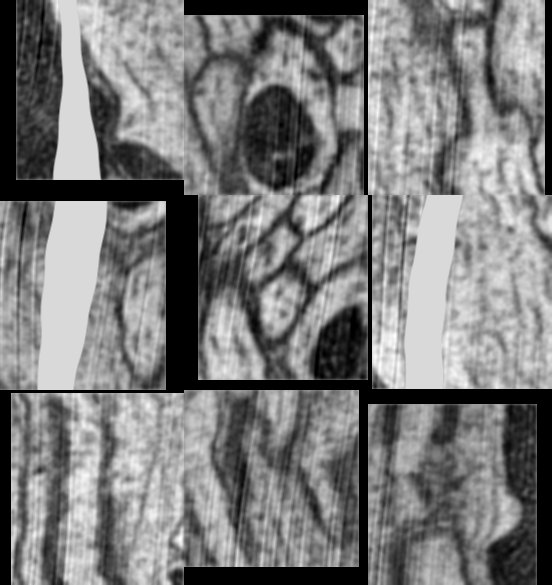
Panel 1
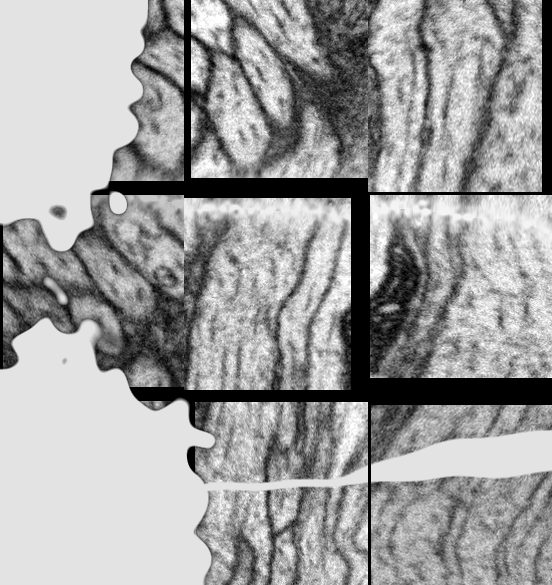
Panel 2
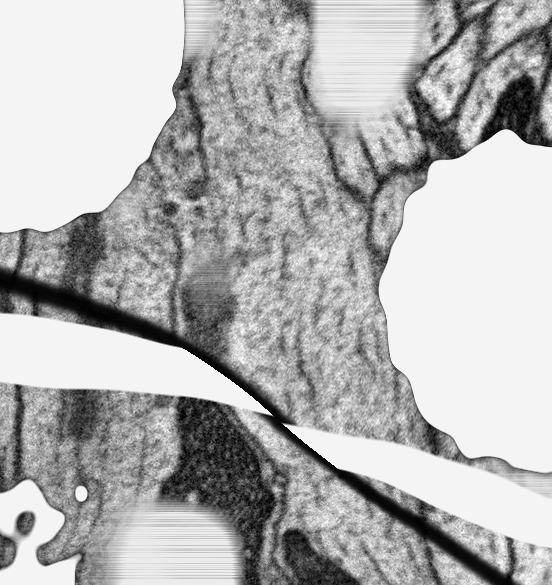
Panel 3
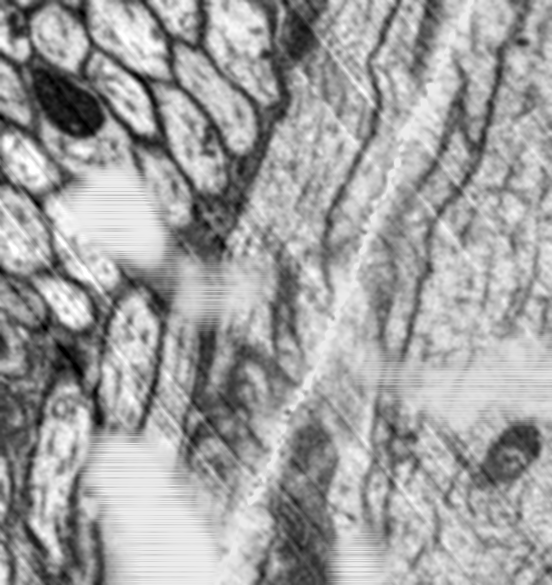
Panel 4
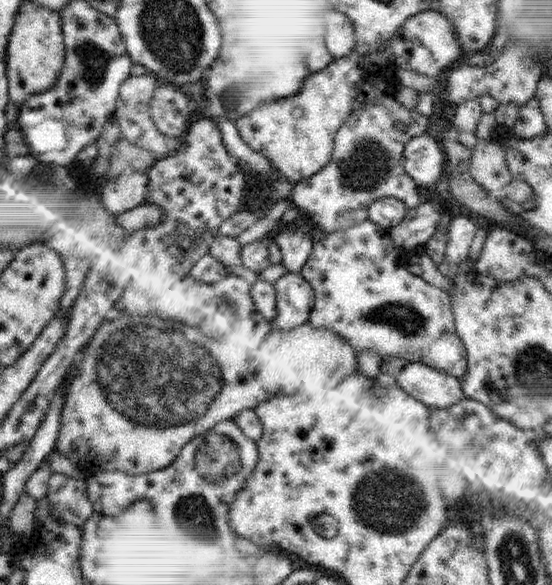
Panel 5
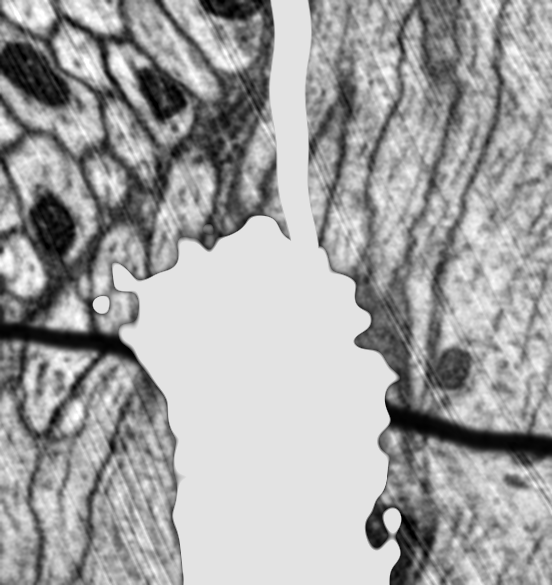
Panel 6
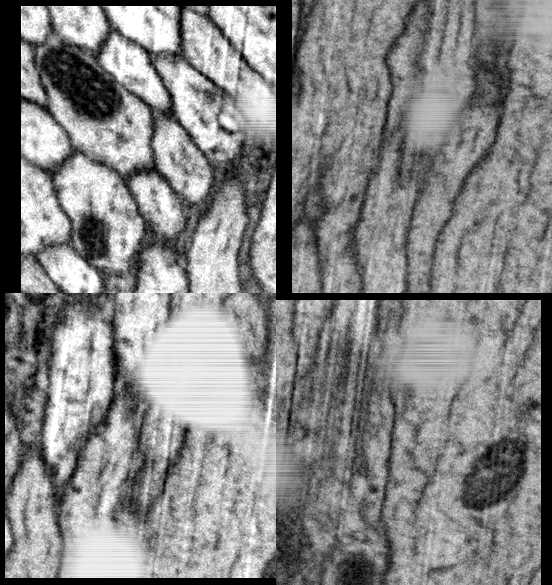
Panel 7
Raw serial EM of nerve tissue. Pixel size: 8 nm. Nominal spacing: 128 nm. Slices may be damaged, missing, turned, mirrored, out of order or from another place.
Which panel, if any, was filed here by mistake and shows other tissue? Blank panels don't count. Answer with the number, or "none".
5

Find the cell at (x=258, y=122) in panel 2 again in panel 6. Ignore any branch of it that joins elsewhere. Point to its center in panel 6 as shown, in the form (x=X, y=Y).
(x=171, y=51)

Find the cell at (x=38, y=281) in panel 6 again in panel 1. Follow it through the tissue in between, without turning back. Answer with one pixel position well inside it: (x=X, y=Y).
(x=346, y=49)

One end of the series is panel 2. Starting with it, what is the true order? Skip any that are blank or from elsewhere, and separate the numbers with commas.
2, 4, 7, 6, 1, 3

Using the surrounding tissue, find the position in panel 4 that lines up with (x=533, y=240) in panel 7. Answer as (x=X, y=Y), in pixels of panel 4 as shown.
(x=522, y=231)

